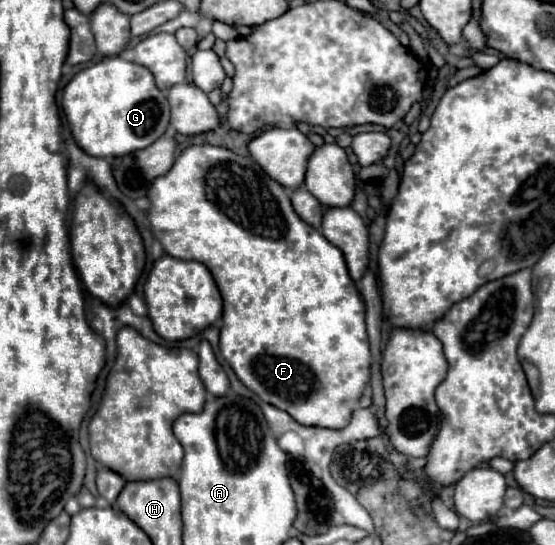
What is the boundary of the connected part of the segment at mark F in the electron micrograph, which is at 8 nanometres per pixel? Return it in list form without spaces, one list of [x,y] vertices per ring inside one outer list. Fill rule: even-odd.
[[[210,144],[186,148],[176,158],[170,172],[166,172],[164,176],[160,176],[152,182],[152,186],[148,190],[148,198],[152,204],[148,210],[148,220],[150,220],[154,236],[162,244],[164,252],[174,258],[198,260],[198,262],[206,264],[216,280],[216,286],[220,282],[220,294],[224,298],[220,352],[226,358],[226,362],[232,366],[232,370],[236,372],[240,382],[246,388],[250,388],[252,392],[256,392],[260,396],[260,400],[264,400],[268,404],[276,404],[276,408],[284,408],[284,412],[288,412],[298,424],[304,424],[304,426],[312,424],[312,426],[320,426],[320,428],[344,428],[344,424],[348,424],[348,420],[352,418],[352,412],[356,410],[358,400],[370,382],[370,346],[368,346],[368,332],[366,332],[366,306],[354,286],[354,280],[348,274],[342,252],[334,244],[324,240],[324,236],[316,228],[312,228],[310,224],[300,220],[300,216],[294,212],[294,208],[290,204],[290,196],[284,186],[280,186],[276,180],[272,180],[250,156],[248,158],[238,156],[238,154],[230,152],[228,148],[210,146]]]

